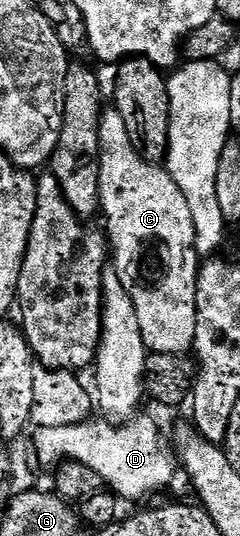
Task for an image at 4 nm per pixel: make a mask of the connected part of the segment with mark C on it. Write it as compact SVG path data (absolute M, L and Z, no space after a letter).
M115 106L105 107L100 114L100 212L108 219L106 236L114 255L114 271L122 278L138 310L138 324L142 326L142 338L149 353L191 353L196 333L196 287L202 263L196 251L194 218L190 218L186 194L182 194L167 167L146 162L134 150L126 122Z

